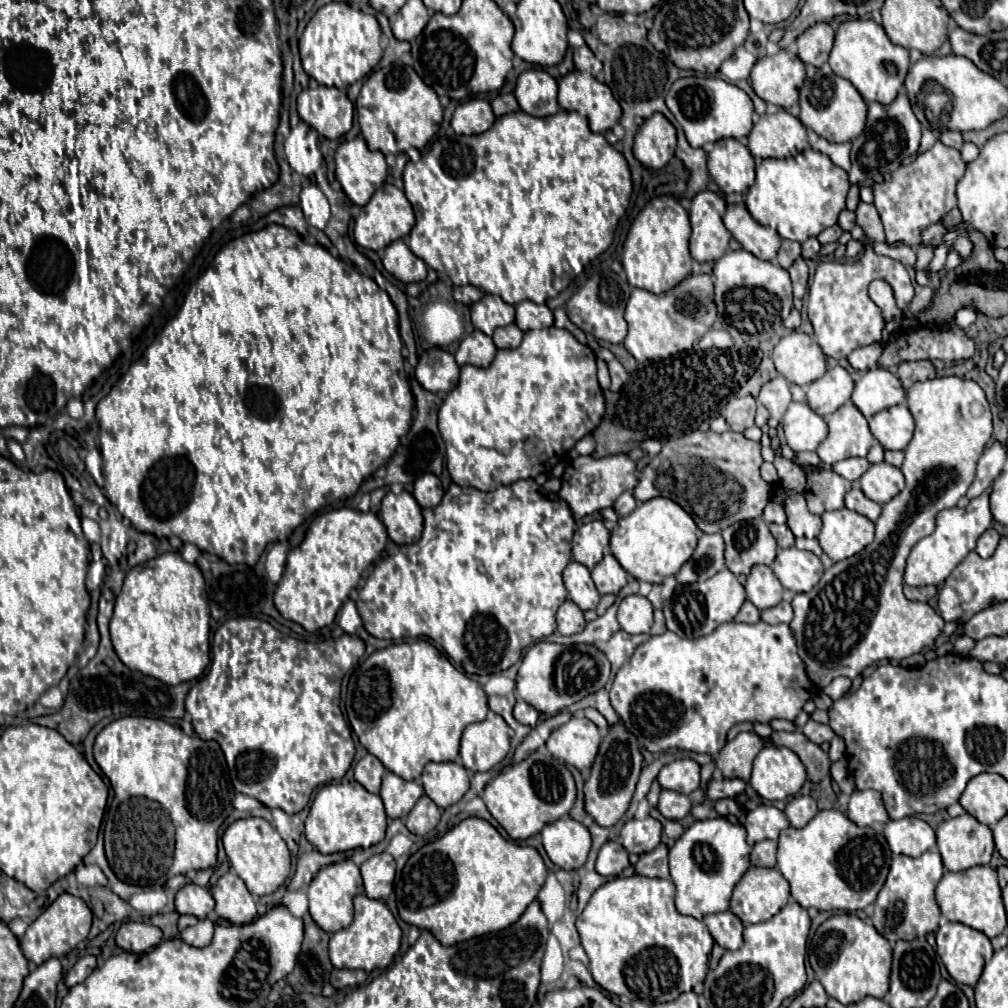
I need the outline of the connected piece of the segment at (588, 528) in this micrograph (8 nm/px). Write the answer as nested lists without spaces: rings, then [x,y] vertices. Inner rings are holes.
[[[602,520],[586,522],[574,532],[572,556],[576,562],[592,570],[602,560],[604,550],[608,548],[608,542],[610,542],[610,532]]]

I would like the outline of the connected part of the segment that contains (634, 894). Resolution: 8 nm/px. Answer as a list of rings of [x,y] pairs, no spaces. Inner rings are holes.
[[[636,874],[600,886],[578,916],[576,928],[590,958],[588,968],[594,980],[610,994],[646,1004],[676,1000],[702,982],[714,946],[704,922],[676,912],[670,880]]]

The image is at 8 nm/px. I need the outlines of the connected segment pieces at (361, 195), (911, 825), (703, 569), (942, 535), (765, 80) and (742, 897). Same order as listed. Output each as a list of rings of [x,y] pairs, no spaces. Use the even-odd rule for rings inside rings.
[[[356,136],[354,140],[342,142],[336,150],[334,160],[336,160],[336,178],[338,178],[344,194],[358,206],[364,206],[370,200],[370,196],[376,192],[376,188],[380,188],[388,176],[388,166],[386,166],[384,154],[368,150],[366,142],[360,136]]]
[[[916,816],[886,822],[884,838],[888,840],[888,846],[894,854],[906,854],[912,858],[936,846],[936,836],[932,826]]]
[[[702,534],[692,558],[676,574],[678,584],[708,580],[724,568],[724,540],[720,534]]]
[[[992,488],[984,490],[982,496],[970,500],[970,504],[966,508],[948,508],[944,512],[938,512],[934,532],[930,536],[922,538],[912,548],[912,552],[906,560],[904,582],[908,586],[926,586],[926,584],[940,586],[940,582],[944,582],[950,576],[950,572],[956,568],[956,564],[960,564],[964,560],[964,556],[976,548],[976,540],[992,524],[992,512],[990,512],[990,504],[988,504],[990,492],[992,492]]]
[[[778,50],[774,56],[760,58],[750,74],[754,92],[764,102],[786,110],[798,102],[798,90],[804,78],[804,62],[788,50]]]
[[[750,866],[734,888],[730,910],[748,926],[770,920],[788,904],[788,898],[788,880],[776,868]]]

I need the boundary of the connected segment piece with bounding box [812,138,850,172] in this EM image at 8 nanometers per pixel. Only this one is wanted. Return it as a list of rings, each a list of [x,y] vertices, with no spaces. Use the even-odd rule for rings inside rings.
[[[818,138],[818,142],[812,148],[826,154],[836,166],[840,166],[848,172],[848,168],[850,168],[850,142],[830,142],[830,140]]]

